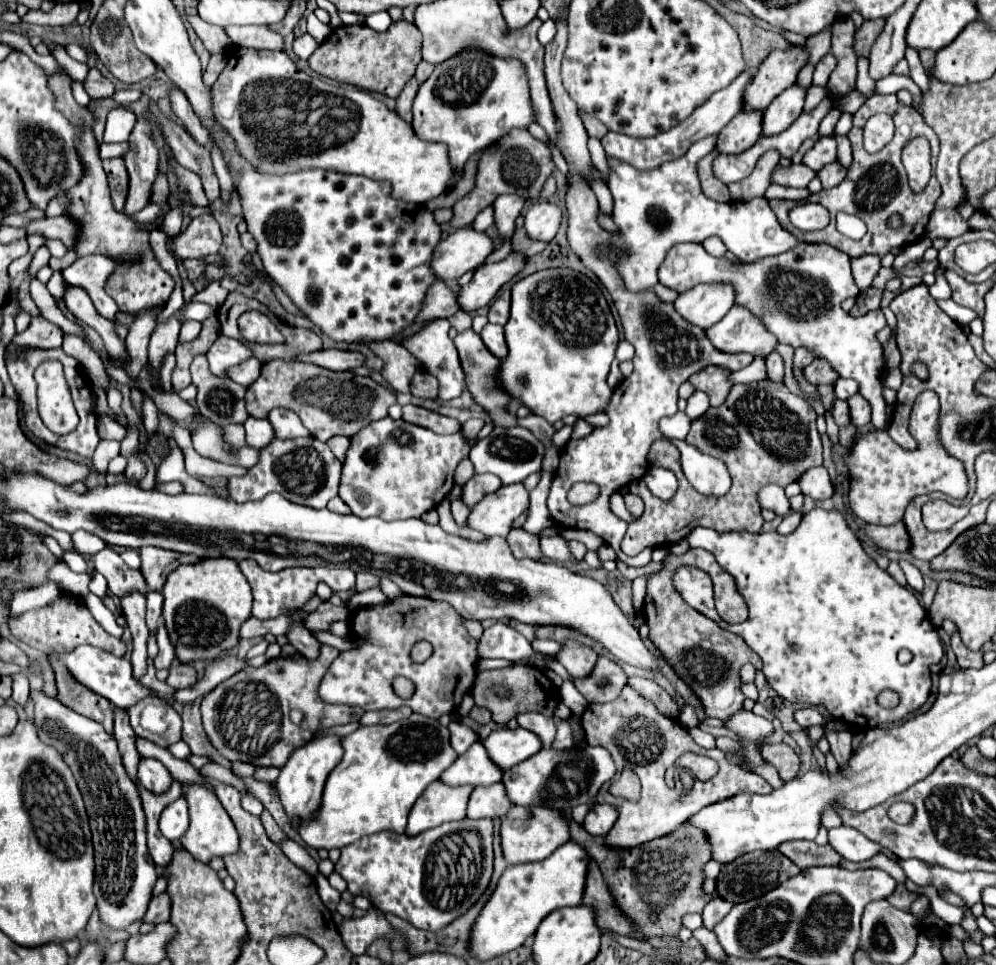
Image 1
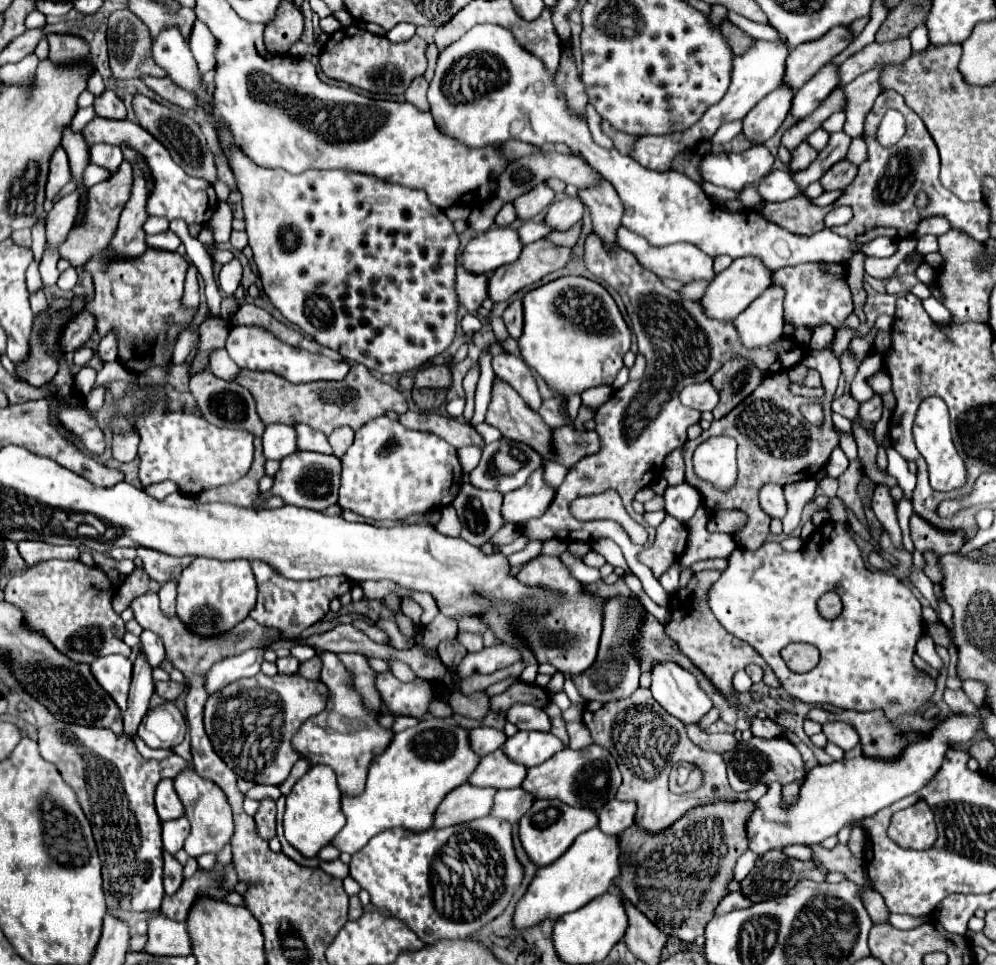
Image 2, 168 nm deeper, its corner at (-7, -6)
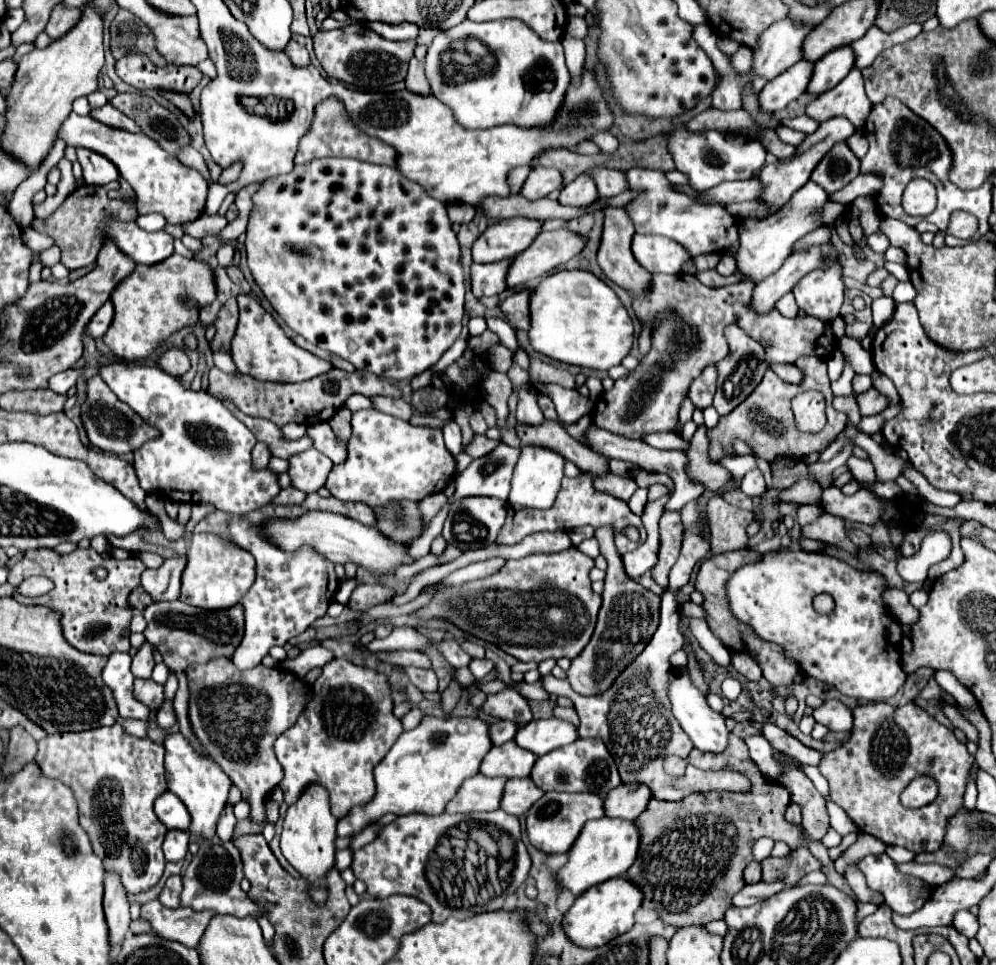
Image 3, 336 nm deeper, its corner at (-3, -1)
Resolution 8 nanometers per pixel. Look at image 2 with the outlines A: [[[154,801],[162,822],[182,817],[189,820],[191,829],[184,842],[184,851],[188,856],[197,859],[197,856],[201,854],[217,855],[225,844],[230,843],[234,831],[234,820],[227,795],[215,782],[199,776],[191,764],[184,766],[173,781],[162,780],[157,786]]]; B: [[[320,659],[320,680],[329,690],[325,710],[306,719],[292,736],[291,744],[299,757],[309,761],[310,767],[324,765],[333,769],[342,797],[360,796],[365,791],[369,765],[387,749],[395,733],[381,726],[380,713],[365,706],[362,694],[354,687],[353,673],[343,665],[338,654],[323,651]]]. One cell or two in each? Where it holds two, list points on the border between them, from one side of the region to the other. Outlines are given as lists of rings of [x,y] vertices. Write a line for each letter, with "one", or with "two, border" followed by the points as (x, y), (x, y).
A: two, border (172, 781), (180, 799), (185, 816)
B: one

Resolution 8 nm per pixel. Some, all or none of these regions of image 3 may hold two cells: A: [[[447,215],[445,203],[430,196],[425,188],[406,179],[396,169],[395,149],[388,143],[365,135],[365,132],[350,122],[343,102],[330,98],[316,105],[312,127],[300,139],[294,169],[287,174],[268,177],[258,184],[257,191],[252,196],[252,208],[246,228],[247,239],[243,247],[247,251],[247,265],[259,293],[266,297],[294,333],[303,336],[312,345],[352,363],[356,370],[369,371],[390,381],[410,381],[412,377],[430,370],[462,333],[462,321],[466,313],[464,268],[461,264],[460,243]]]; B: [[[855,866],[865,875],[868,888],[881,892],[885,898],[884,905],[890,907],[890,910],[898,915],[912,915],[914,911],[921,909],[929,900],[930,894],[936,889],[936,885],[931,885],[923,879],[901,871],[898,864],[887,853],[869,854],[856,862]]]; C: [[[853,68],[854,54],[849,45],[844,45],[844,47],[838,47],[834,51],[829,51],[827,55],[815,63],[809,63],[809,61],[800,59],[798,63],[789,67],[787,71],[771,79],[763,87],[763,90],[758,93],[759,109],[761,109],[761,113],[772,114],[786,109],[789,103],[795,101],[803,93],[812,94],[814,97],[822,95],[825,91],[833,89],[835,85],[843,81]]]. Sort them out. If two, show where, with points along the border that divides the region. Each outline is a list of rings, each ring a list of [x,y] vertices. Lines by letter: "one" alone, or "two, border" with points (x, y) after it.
A: two, border (295, 164), (303, 163), (313, 158), (338, 156), (395, 166)
B: one
C: two, border (814, 63), (810, 78), (805, 92)

